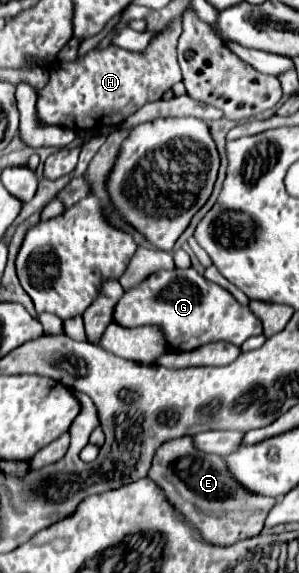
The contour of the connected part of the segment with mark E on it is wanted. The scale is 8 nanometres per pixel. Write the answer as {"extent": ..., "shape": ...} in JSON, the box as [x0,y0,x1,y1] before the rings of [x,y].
{"extent":[148,436,278,544],"shape":[[[182,436],[158,448],[148,476],[160,484],[168,500],[198,528],[198,532],[210,544],[234,544],[260,534],[268,512],[278,502],[276,498],[260,496],[240,486],[230,474],[224,458],[198,450],[192,436]]]}

